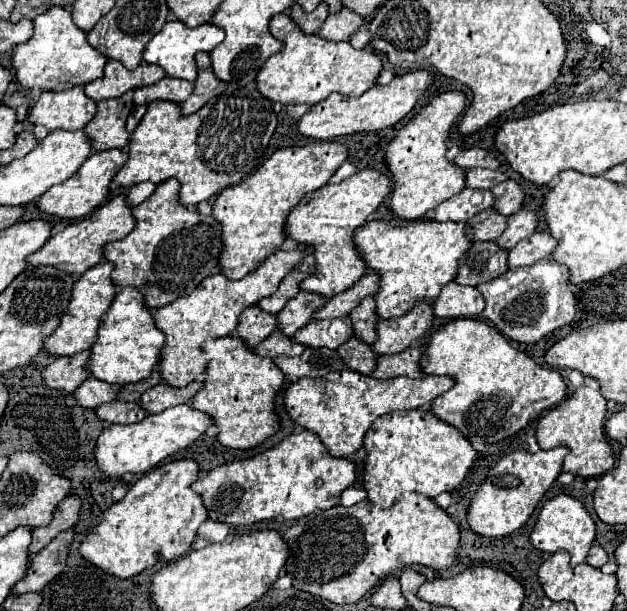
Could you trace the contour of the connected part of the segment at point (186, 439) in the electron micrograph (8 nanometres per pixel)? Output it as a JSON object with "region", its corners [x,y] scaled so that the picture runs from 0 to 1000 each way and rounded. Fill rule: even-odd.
{"region":[[[303,661],[274,664],[255,678],[233,681],[226,691],[217,694],[179,694],[169,704],[163,704],[156,723],[153,723],[153,753],[156,766],[172,779],[198,779],[201,773],[211,776],[230,776],[242,769],[249,759],[255,759],[271,743],[303,730],[313,723],[329,700],[338,694],[338,684],[329,674],[309,671]]]}

